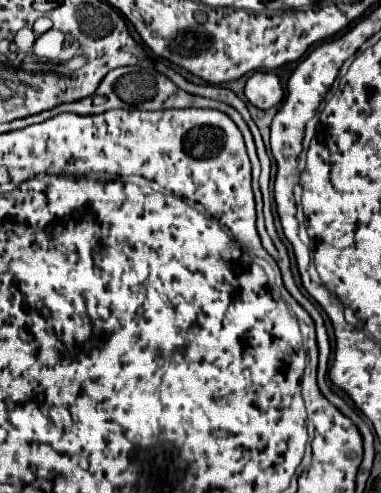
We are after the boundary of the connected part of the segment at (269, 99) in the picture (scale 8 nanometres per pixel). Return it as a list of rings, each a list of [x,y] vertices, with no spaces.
[[[256,71],[246,81],[246,97],[258,109],[270,109],[282,101],[284,91],[280,79],[274,73]]]

